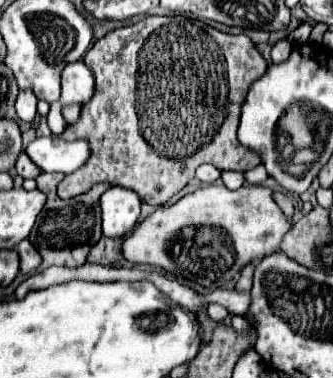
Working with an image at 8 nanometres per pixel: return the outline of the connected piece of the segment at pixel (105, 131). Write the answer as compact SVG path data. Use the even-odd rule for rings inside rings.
M147 16L147 18L139 20L137 24L123 26L123 28L107 32L101 40L97 40L87 50L87 54L83 56L83 62L95 74L95 94L91 96L91 100L87 104L83 104L79 120L75 124L69 124L65 128L65 132L61 134L61 138L65 138L65 140L77 140L77 138L89 140L89 144L91 144L91 158L89 158L89 162L85 166L81 166L77 172L65 176L59 182L59 186L57 186L59 198L73 198L73 196L79 196L79 194L91 190L91 186L97 184L97 182L111 182L111 184L135 190L139 194L139 198L143 202L151 204L151 206L163 206L167 200L171 200L179 190L183 190L189 184L189 180L195 176L195 168L199 164L203 164L203 162L209 162L209 164L217 166L219 170L237 170L237 172L247 172L247 170L255 168L261 162L259 156L253 150L247 150L237 140L241 102L245 100L245 94L247 94L249 86L267 72L265 58L259 54L259 50L255 48L255 44L247 36L243 36L243 34L239 34L239 36L223 34L223 32L207 26L201 20L193 20L193 18L185 18L185 16Z

